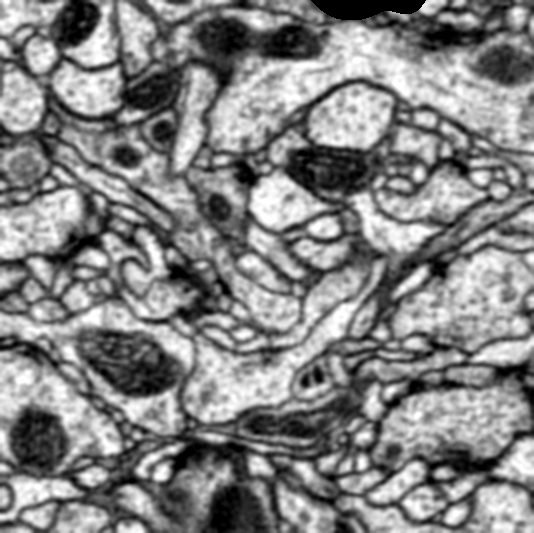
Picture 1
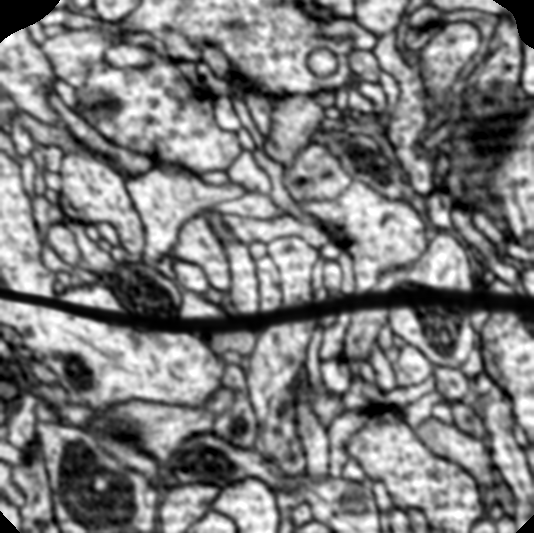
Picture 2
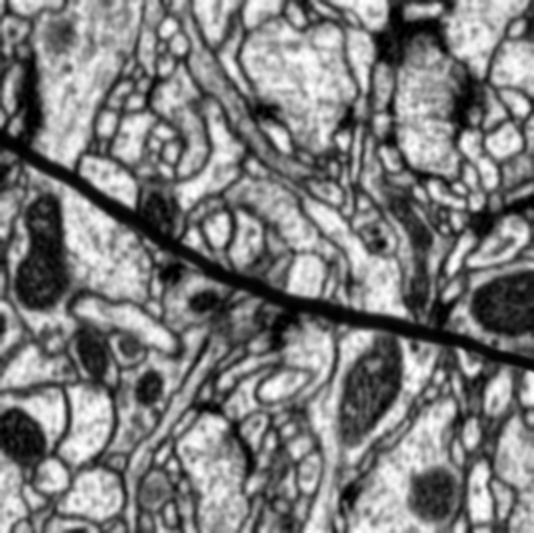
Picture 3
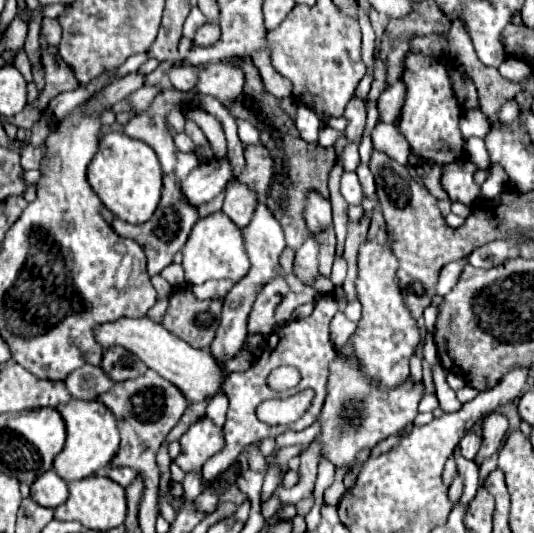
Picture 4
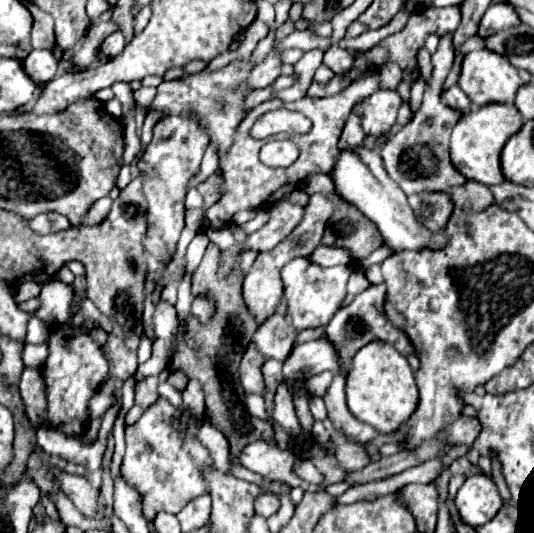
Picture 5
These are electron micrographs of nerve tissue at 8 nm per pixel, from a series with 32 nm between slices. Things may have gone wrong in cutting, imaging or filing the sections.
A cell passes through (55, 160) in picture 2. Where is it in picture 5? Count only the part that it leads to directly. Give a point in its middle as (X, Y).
(266, 504)

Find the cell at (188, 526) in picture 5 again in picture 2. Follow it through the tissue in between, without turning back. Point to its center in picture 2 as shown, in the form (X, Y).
(74, 54)

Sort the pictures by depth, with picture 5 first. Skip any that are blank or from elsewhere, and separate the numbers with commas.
5, 4, 3, 1, 2

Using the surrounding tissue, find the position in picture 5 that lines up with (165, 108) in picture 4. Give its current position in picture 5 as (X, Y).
(328, 445)

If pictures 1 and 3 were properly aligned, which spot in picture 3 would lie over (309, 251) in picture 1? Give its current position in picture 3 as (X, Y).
(241, 245)

